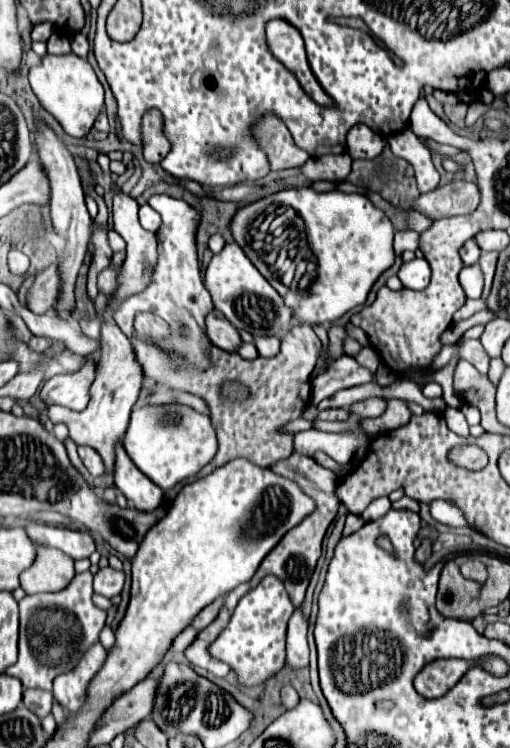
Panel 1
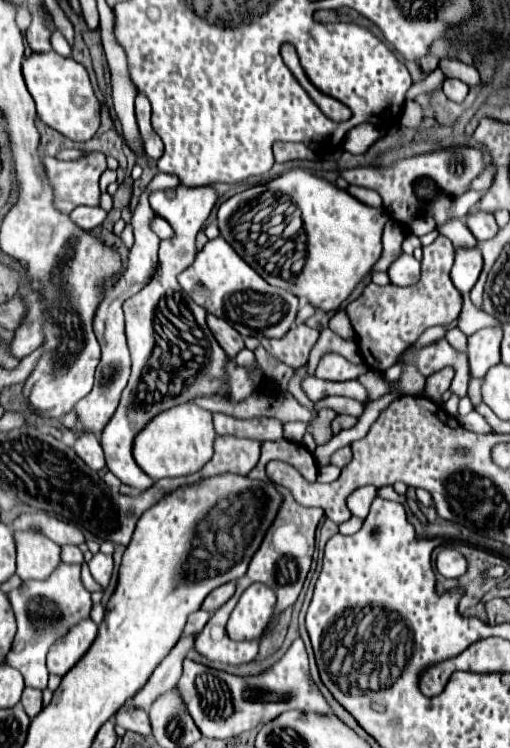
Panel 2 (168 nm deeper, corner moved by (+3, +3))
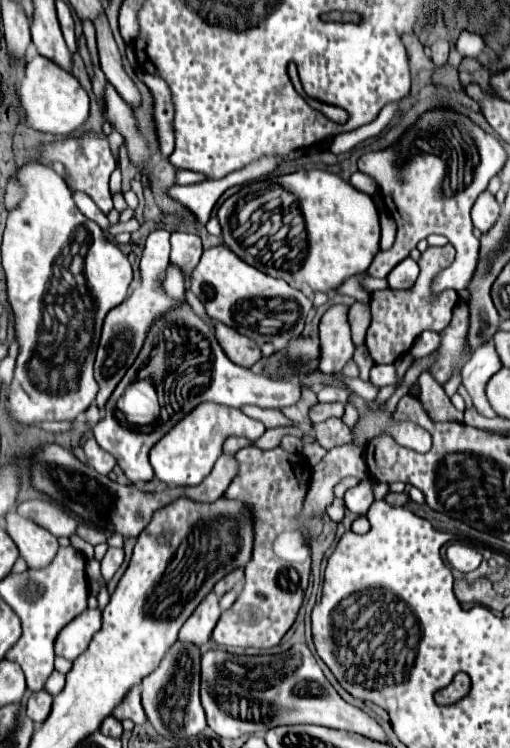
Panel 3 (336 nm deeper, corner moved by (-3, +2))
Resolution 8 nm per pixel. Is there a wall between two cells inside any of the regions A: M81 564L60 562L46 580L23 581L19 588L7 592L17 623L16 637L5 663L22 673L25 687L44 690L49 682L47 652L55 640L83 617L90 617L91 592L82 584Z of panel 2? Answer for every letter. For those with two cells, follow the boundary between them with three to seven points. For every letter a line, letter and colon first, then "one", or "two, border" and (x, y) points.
A: one

